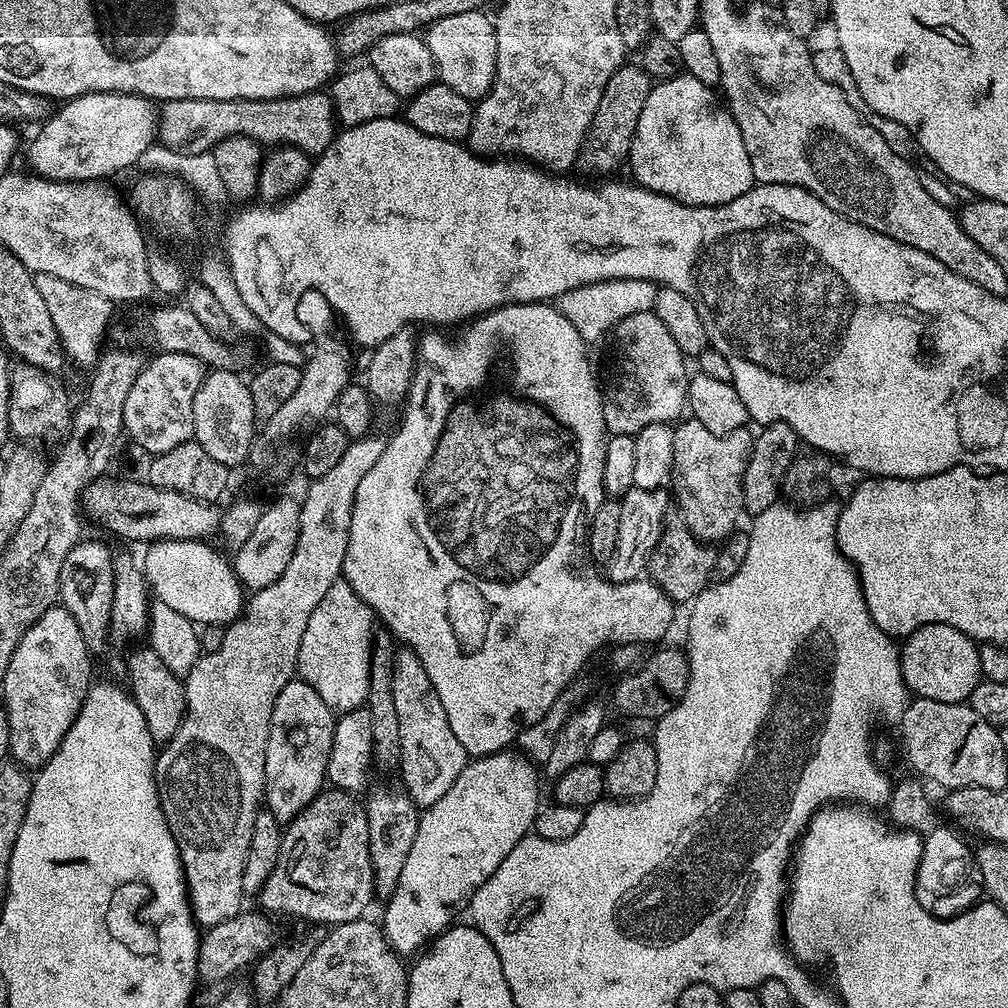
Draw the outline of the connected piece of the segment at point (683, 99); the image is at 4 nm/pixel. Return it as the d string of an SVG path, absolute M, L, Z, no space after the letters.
M687 74L653 83L646 106L642 106L638 130L634 130L634 142L628 155L630 169L636 175L633 176L635 183L641 188L649 188L695 208L717 208L719 204L734 202L734 198L754 187L754 170L750 166L750 154L746 154L746 142L742 142L742 130L738 130L738 122L734 122L721 97L712 92L715 91L709 85Z

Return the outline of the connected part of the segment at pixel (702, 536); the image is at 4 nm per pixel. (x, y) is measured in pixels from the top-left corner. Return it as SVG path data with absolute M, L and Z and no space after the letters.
M684 418L675 425L674 434L674 466L672 467L672 479L670 492L674 497L674 504L680 507L679 519L690 529L696 539L701 542L724 542L733 535L732 527L736 519L742 516L744 507L744 471L746 462L752 453L754 432L751 427L745 426L738 430L730 430L730 434L713 434L706 430L702 422L691 418Z

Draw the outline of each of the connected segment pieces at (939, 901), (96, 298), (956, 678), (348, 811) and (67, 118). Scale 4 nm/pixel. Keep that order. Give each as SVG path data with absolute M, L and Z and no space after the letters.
M938 810L932 814L932 824L923 828L920 834L924 837L919 870L916 871L915 896L918 898L918 904L940 919L958 916L977 903L983 893L981 872L978 870L973 851L952 829L943 826Z
M35 273L36 285L46 306L50 310L50 319L54 322L54 330L58 330L60 347L65 357L85 370L91 369L102 355L106 337L113 323L113 301L102 298L102 294L94 294L94 290L86 290L82 286L74 286L74 282L66 282L63 278L54 278L54 274Z
M927 624L912 632L900 648L904 686L913 697L934 702L965 703L982 683L977 641L945 624Z
M329 787L320 791L295 818L287 821L283 829L282 846L278 850L278 862L258 894L259 907L265 913L273 917L297 916L300 920L313 920L323 926L345 924L361 919L367 913L364 911L374 901L376 887L370 862L368 810L361 801L359 804L356 800L359 799L351 792Z
M91 92L90 94L82 94L75 96L73 100L65 100L59 105L60 109L53 111L39 125L40 133L32 140L32 145L28 148L28 164L33 173L37 176L43 176L49 182L96 182L101 178L100 176L112 176L115 172L120 172L123 168L128 168L139 165L142 154L146 154L148 148L153 147L157 143L158 133L160 130L160 113L157 105L153 101L148 100L144 96L135 96L133 92Z

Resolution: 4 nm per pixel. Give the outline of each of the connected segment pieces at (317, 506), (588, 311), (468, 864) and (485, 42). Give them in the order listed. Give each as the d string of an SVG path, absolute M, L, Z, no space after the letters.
M365 434L355 437L349 443L346 454L342 454L338 466L334 466L329 472L322 474L320 480L312 480L309 483L308 497L299 501L301 522L298 530L298 542L294 547L292 559L287 563L286 570L276 582L266 586L265 589L253 591L247 597L240 619L224 628L222 647L213 652L203 653L196 665L183 677L186 710L174 738L170 738L168 743L159 749L156 757L156 789L160 795L160 805L164 811L168 829L180 851L180 865L184 867L184 883L188 890L188 903L192 906L192 917L196 919L197 925L203 926L205 929L210 929L216 924L225 924L227 920L237 916L242 911L243 904L240 903L246 900L246 893L242 890L242 870L246 866L246 854L250 850L250 834L254 834L254 818L257 812L261 811L264 798L266 742L270 738L270 722L274 714L274 706L278 702L278 694L282 694L282 686L286 686L286 682L290 682L297 675L298 646L302 646L302 634L306 631L306 622L310 622L310 614L314 614L314 606L318 606L318 602L322 602L326 590L330 590L330 586L334 586L334 582L341 579L346 558L346 546L350 542L350 518L354 510L354 494L358 492L358 482L362 482L362 478L366 478L366 474L374 467L374 462L378 462L378 458L382 458L382 450L386 450L388 445L387 435L372 435Z
M626 278L625 280L599 280L593 284L578 285L558 297L560 312L578 330L586 342L600 340L611 333L618 322L630 318L630 314L651 312L656 297L657 285L650 280Z
M505 750L489 756L478 756L469 759L462 774L458 774L458 782L454 782L454 786L450 786L450 790L446 790L446 794L442 794L434 806L423 809L418 834L414 834L410 854L406 854L406 866L402 866L398 886L385 903L388 905L384 908L382 927L393 952L404 958L408 958L411 952L419 953L457 919L455 916L463 908L465 911L469 907L472 896L482 882L486 882L486 878L490 878L498 866L502 866L502 858L506 858L506 854L518 846L521 838L533 831L536 812L542 807L539 779L537 765L519 751Z
M481 10L453 14L429 25L426 39L430 54L434 54L439 83L458 90L462 98L480 101L492 88L496 80L496 26L493 17Z

